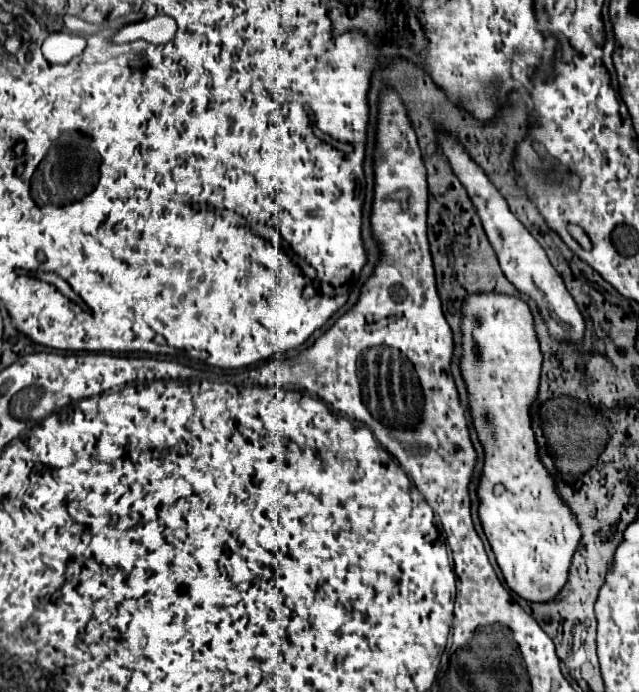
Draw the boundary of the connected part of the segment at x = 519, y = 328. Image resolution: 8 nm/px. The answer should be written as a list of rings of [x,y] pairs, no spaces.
[[[473,294],[465,300],[461,372],[469,392],[473,424],[485,448],[485,468],[479,484],[481,524],[511,590],[515,590],[525,600],[547,602],[555,598],[555,594],[567,580],[567,570],[571,566],[571,558],[579,544],[581,532],[571,510],[561,502],[559,494],[555,492],[555,478],[545,472],[543,464],[537,458],[537,444],[535,434],[531,430],[529,406],[537,396],[541,350],[533,330],[531,310],[523,300],[503,294]]]

